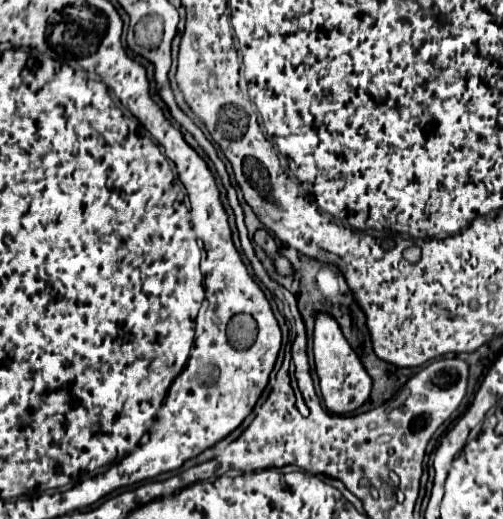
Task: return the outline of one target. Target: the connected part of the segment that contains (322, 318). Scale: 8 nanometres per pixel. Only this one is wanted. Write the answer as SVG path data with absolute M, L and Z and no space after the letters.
M315 312L313 320L315 320L313 354L315 354L315 370L317 370L317 376L319 376L319 382L321 382L323 402L335 414L353 412L369 398L373 380L365 372L359 356L353 352L353 348L345 340L337 320L333 320L331 314L327 314L327 312Z

